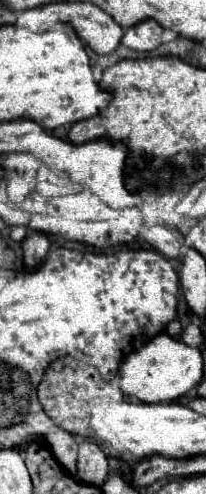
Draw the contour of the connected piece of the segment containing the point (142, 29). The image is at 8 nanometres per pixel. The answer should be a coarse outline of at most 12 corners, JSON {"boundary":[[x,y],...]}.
{"boundary":[[143,21],[125,31],[123,45],[153,51],[161,45],[161,27]]}

